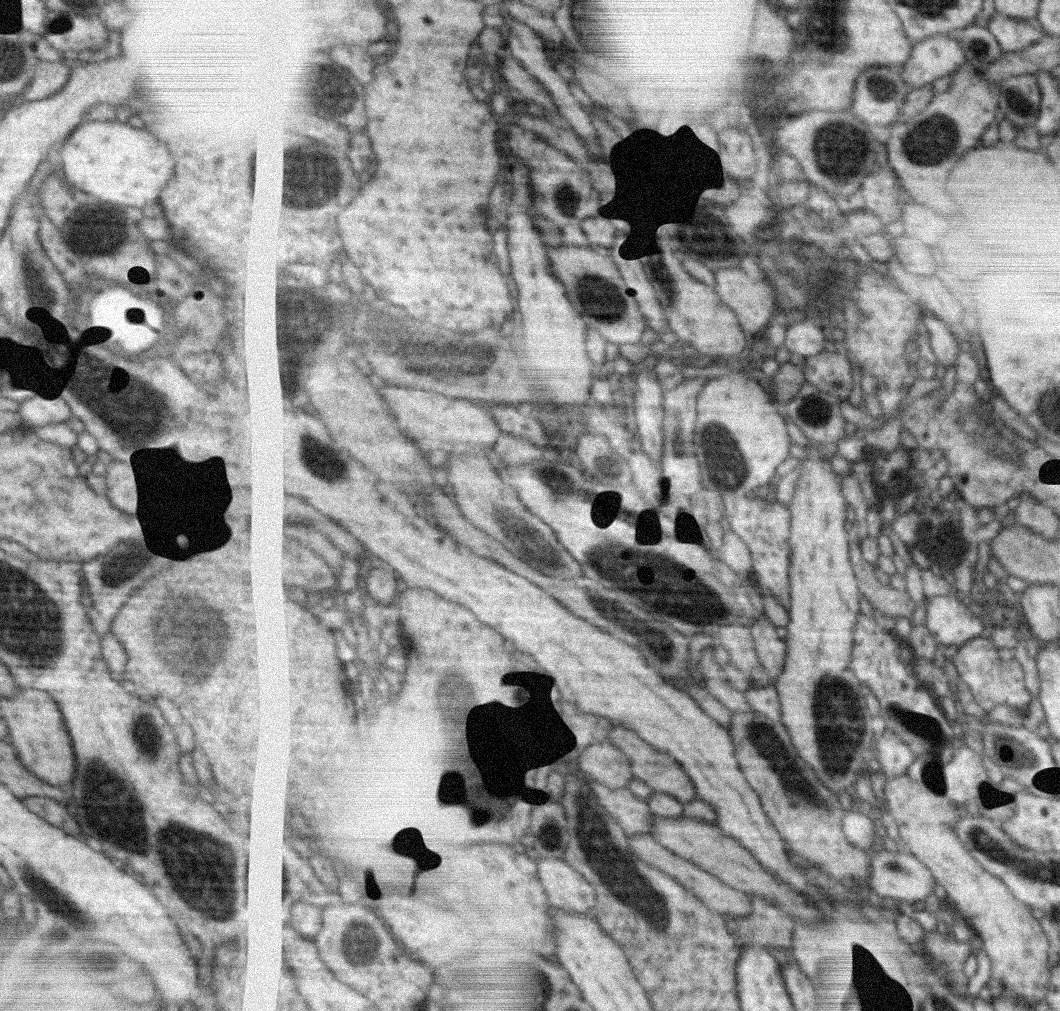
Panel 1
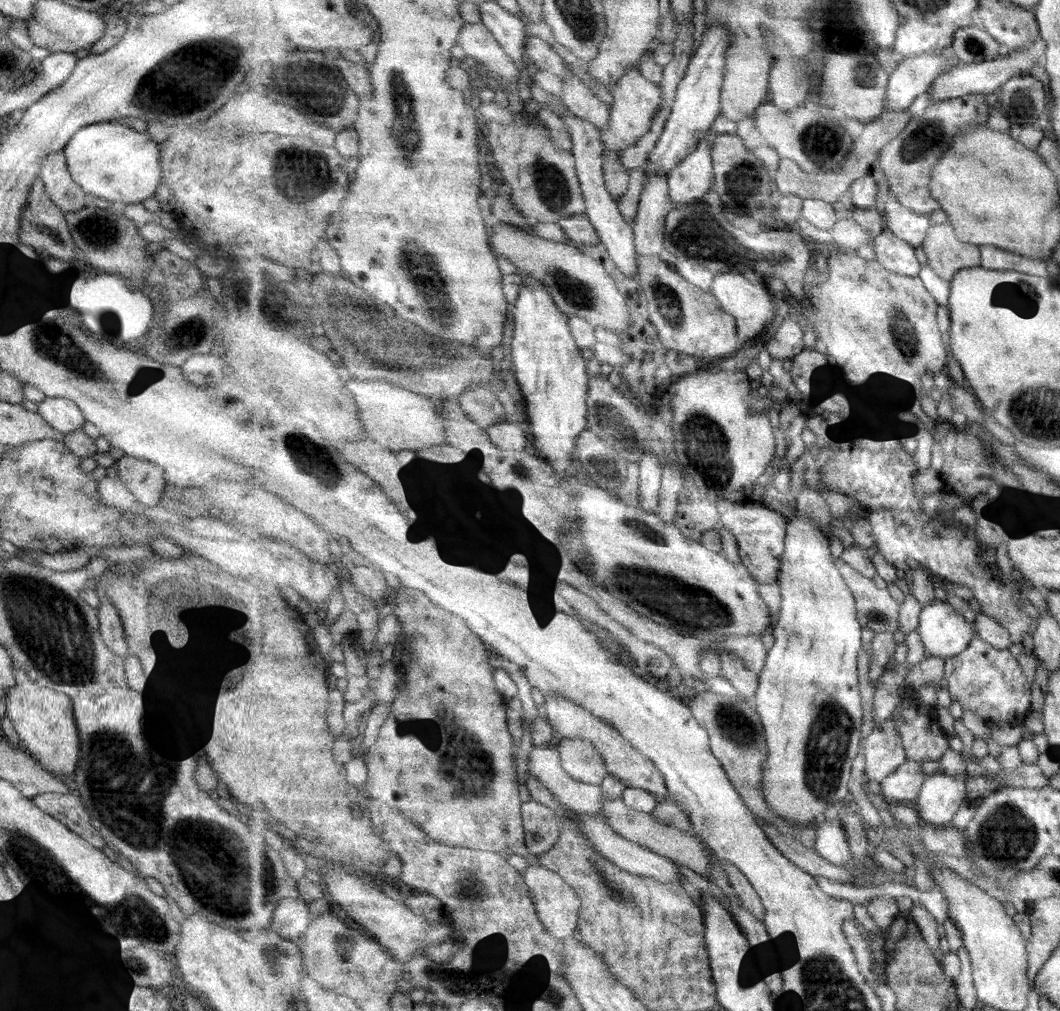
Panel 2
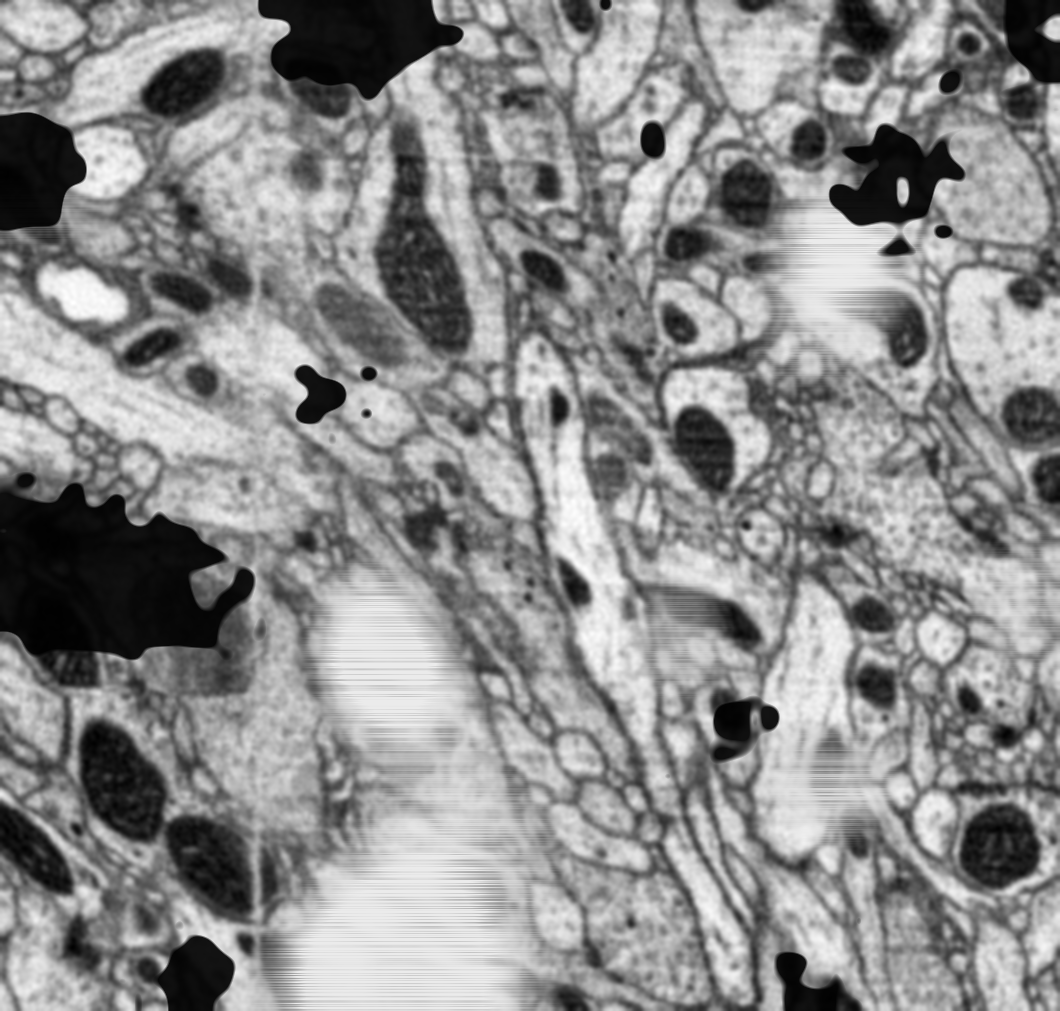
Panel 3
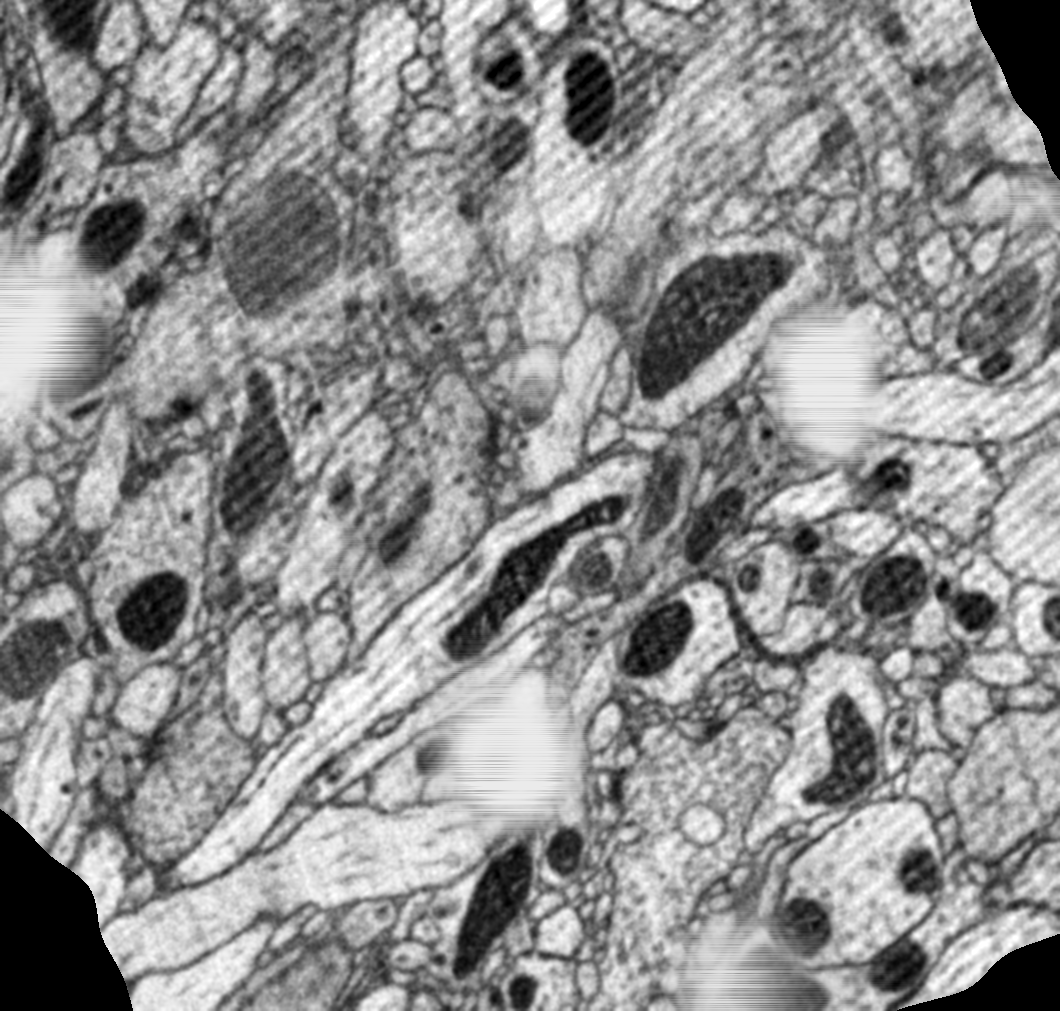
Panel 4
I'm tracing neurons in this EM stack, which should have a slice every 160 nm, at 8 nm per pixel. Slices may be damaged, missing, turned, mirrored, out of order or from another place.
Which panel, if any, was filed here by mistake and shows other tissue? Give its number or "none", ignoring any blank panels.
none

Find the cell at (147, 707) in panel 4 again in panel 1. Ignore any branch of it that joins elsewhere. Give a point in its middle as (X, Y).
(567, 889)

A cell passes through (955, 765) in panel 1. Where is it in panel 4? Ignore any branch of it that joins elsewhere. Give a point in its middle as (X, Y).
(382, 1007)

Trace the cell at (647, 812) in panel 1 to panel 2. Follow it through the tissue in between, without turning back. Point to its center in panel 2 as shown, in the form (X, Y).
(547, 765)

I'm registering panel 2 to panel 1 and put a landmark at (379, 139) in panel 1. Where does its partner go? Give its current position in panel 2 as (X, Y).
(365, 139)

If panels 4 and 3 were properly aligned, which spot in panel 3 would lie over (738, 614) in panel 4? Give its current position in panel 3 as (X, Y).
(712, 357)

